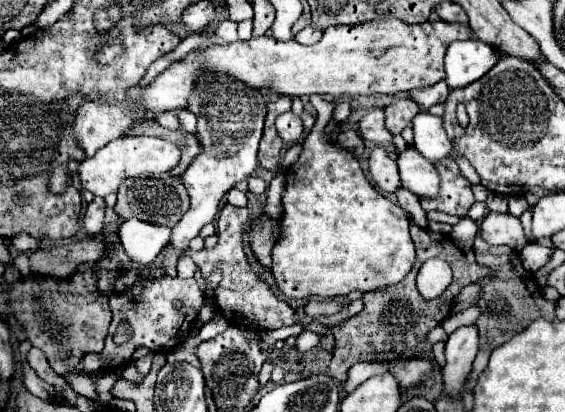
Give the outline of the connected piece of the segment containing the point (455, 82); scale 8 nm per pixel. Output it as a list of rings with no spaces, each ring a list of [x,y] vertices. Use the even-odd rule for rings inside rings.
[[[470,38],[470,40],[452,42],[446,50],[446,60],[444,60],[446,62],[446,82],[448,82],[448,86],[450,88],[464,88],[464,86],[472,84],[474,80],[482,78],[498,62],[498,58],[500,58],[500,52],[492,46],[488,46],[482,40]]]

